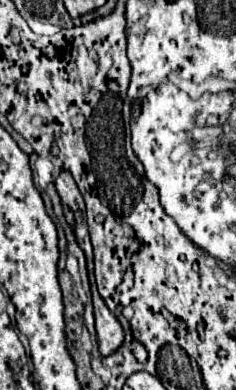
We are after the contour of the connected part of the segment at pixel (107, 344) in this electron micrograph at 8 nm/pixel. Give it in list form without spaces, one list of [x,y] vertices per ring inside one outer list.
[[[95,303],[95,329],[97,329],[97,341],[99,341],[99,351],[101,355],[109,355],[115,349],[119,349],[119,345],[123,343],[123,329],[119,325],[119,321],[115,319],[115,315],[107,309],[107,305],[103,303]]]

